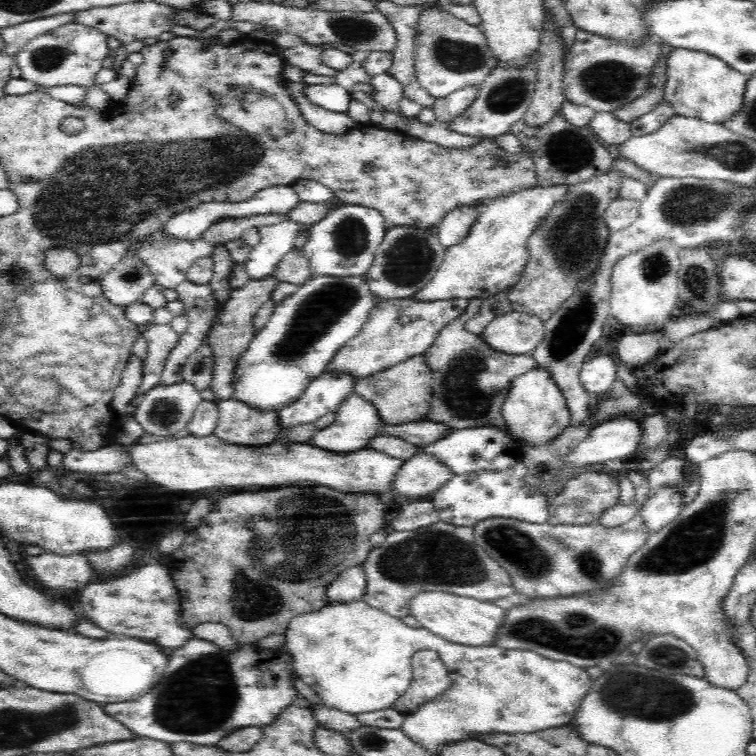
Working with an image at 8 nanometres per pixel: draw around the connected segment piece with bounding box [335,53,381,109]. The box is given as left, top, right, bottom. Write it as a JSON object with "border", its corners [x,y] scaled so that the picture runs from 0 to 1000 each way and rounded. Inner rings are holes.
{"border":[[[464,70],[464,73],[468,77],[468,82],[463,90],[452,93],[444,101],[444,114],[463,126],[466,132],[484,139],[488,144],[504,144],[501,138],[496,138],[493,134],[492,115],[489,115],[492,102],[487,102],[475,90],[475,85],[487,73],[479,70]]]}

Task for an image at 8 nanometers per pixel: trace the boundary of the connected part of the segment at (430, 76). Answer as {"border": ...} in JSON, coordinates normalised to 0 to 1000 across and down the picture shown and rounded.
{"border":[[[579,5],[556,13],[546,54],[546,107],[575,131],[590,130],[622,111],[638,112],[657,87],[634,34],[620,32]]]}

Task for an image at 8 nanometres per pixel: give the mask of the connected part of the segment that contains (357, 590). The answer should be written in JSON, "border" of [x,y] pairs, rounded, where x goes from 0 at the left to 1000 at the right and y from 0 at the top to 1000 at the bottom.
{"border":[[[479,749],[450,757],[447,765],[430,778],[434,798],[456,798],[476,794],[483,784],[484,765]]]}

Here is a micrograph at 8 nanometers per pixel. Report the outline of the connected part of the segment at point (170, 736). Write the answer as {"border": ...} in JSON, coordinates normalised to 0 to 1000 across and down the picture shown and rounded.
{"border":[[[254,840],[251,844],[246,845],[239,854],[229,857],[222,861],[222,864],[225,866],[222,889],[220,890],[220,894],[212,899],[209,909],[201,911],[198,918],[193,918],[193,921],[185,923],[185,926],[136,934],[136,938],[143,943],[143,947],[147,947],[159,955],[159,958],[163,958],[179,975],[198,976],[226,985],[246,983],[257,987],[288,988],[291,981],[298,976],[304,975],[306,971],[315,968],[317,964],[331,964],[332,962],[349,964],[352,960],[365,958],[373,944],[378,943],[385,934],[396,931],[399,926],[394,906],[392,906],[396,894],[392,889],[389,869],[384,868],[376,858],[348,854],[348,852],[344,852],[341,848],[328,851],[312,849],[310,854],[296,857],[296,854],[292,854],[290,851],[278,849],[278,847],[270,847],[270,844],[262,844],[262,841]]]}

